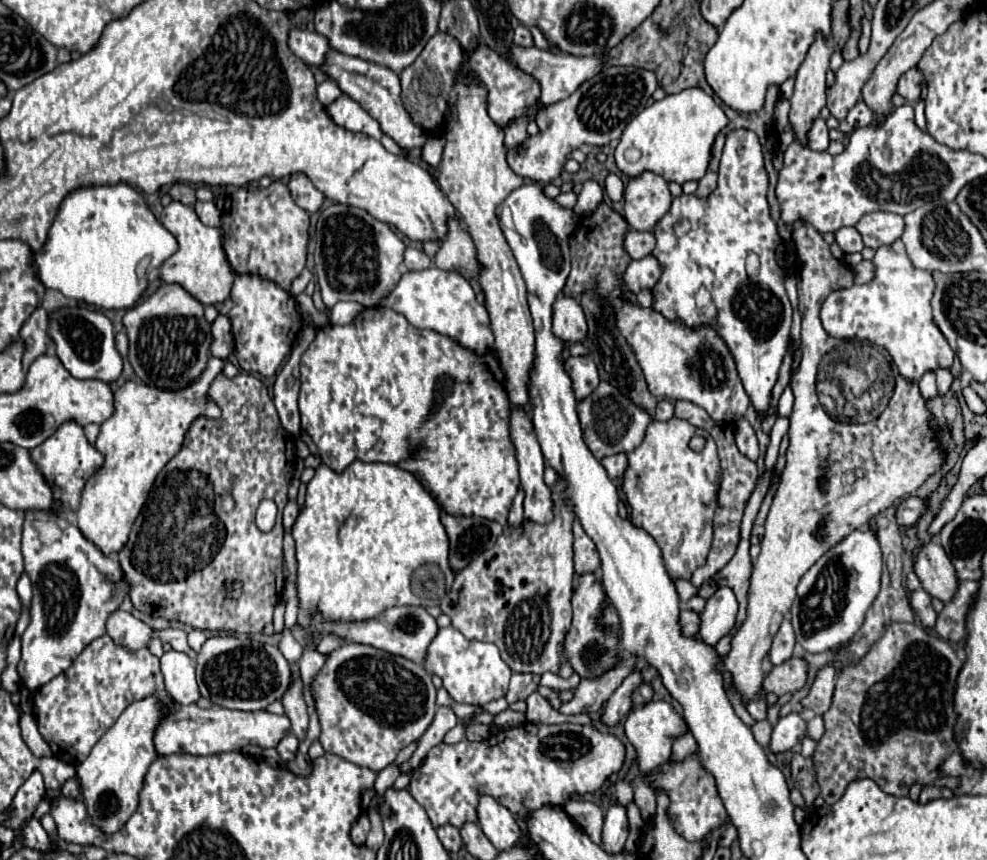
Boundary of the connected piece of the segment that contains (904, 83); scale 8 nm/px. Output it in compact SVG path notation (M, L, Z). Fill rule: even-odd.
M909 69L899 77L897 93L903 95L909 103L915 103L919 101L919 95L921 95L921 81L923 81L923 73L919 69Z

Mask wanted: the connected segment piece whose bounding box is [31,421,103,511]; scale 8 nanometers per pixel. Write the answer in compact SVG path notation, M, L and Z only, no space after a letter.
M65 421L45 443L31 451L31 457L39 465L47 483L55 489L55 505L51 511L77 511L87 479L103 463L103 455L87 441L85 431L77 421Z

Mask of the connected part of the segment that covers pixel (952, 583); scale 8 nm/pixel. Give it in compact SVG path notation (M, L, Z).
M929 541L917 547L913 551L913 571L931 597L937 597L947 603L955 595L959 581L941 545Z

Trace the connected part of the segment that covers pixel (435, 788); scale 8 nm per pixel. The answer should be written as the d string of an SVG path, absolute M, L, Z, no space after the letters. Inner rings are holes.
M523 723L517 727L495 731L489 739L473 743L463 739L457 745L437 745L429 751L425 763L413 771L413 799L425 807L433 827L451 823L455 827L463 825L467 817L477 821L475 805L477 805L477 789L495 797L501 805L505 805L511 813L521 817L527 815L527 809L537 809L543 805L559 807L571 795L583 795L597 791L613 773L625 763L625 745L611 733L603 733L591 725L577 725L577 723L561 723L561 725L535 725Z

